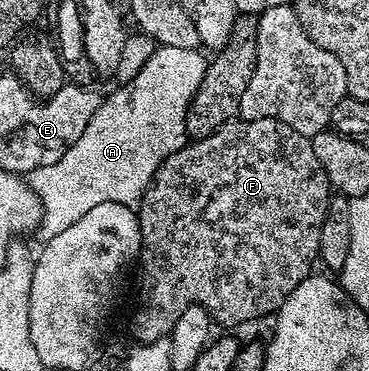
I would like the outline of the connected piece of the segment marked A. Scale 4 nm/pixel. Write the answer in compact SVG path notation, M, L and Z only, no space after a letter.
M160 45L153 48L150 59L134 75L134 79L123 82L109 97L105 96L100 106L94 111L86 131L70 146L56 163L40 165L27 174L26 180L40 200L40 224L34 230L41 242L54 239L61 231L66 231L70 223L78 223L90 207L98 207L98 203L122 203L135 206L143 197L148 185L156 174L157 167L171 153L177 153L186 144L186 115L192 102L192 96L204 78L206 57L199 48L170 47Z

